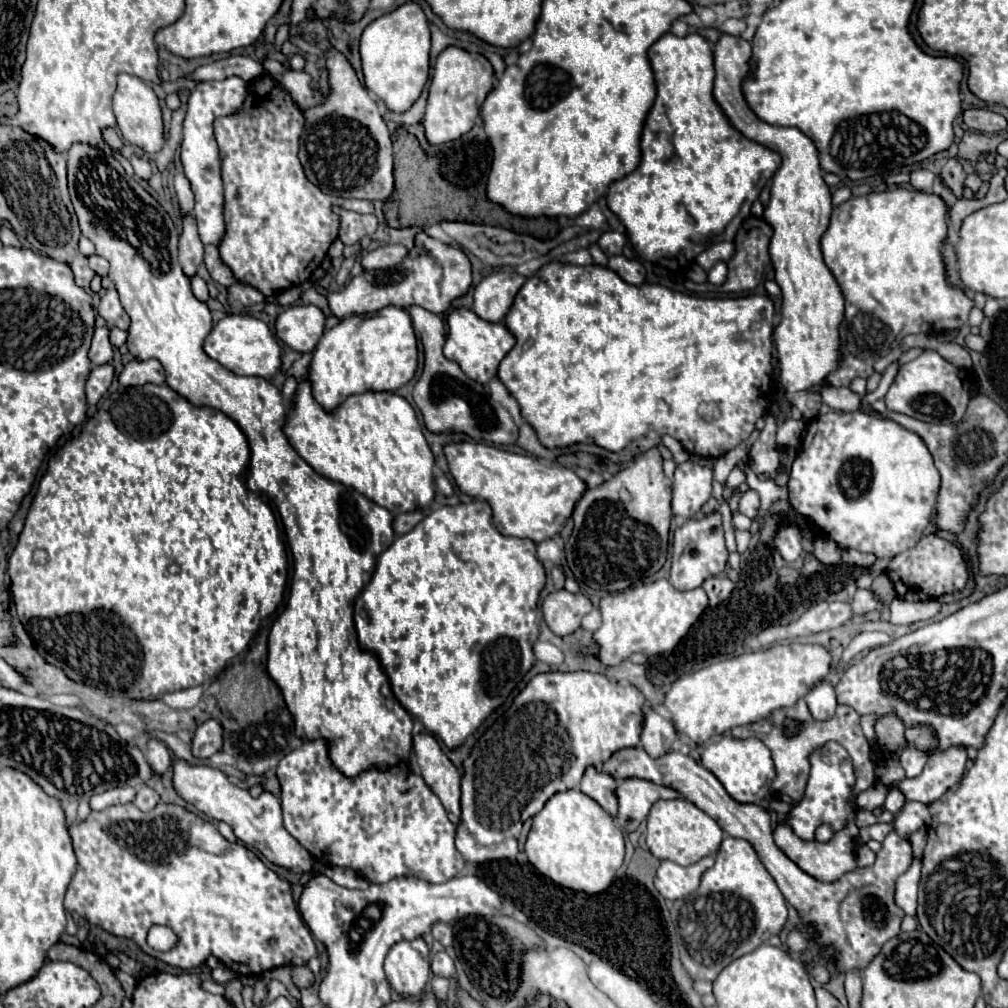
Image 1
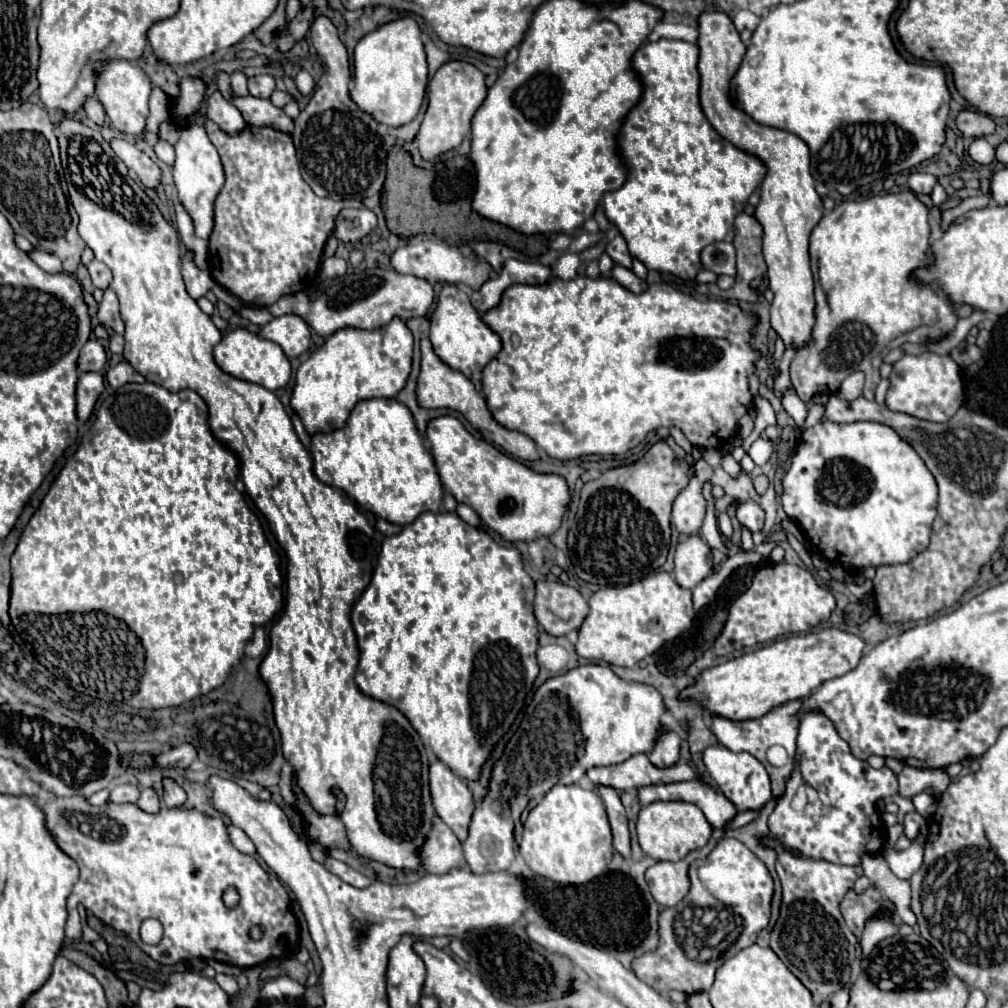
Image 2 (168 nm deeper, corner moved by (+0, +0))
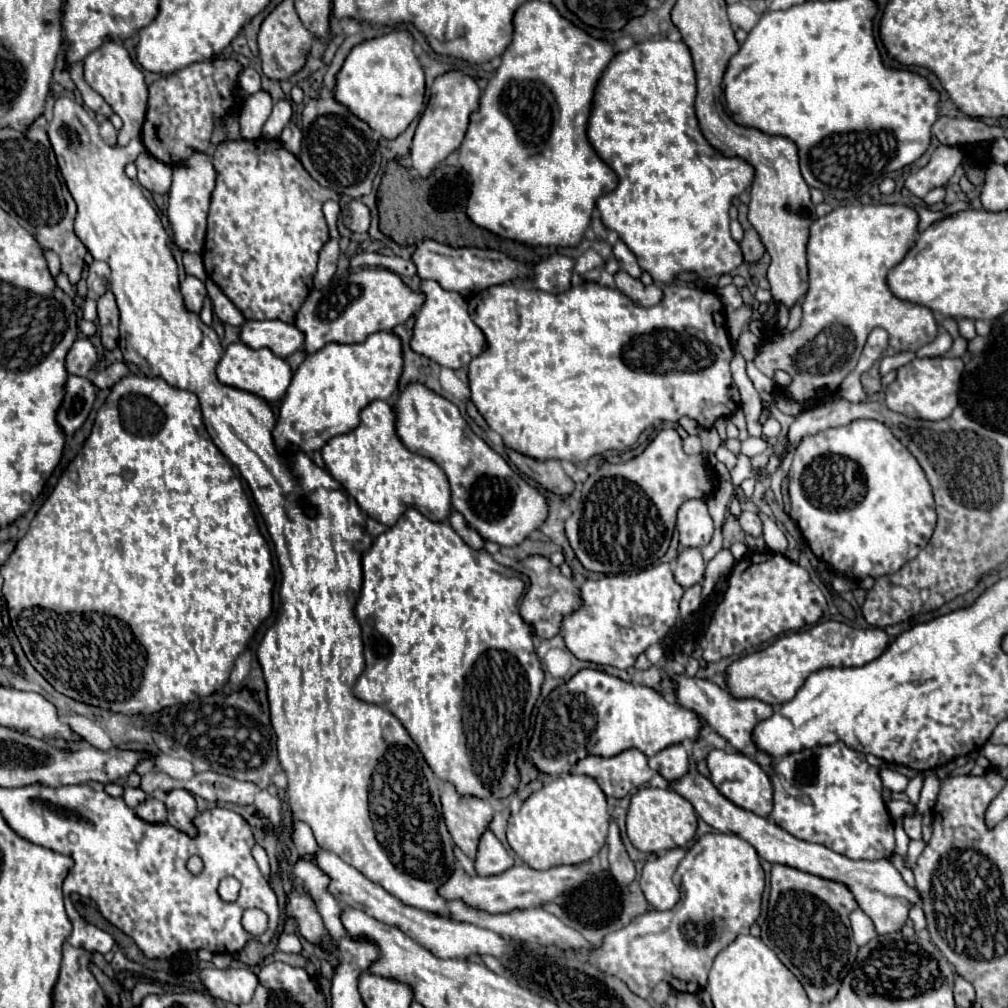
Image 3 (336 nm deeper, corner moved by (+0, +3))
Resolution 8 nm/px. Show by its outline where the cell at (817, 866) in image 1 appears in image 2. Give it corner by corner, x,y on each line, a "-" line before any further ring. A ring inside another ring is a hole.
777,854
775,868
783,884
783,904
781,916
771,932
771,948
809,988
813,1002
821,1004
849,982
857,938
847,928
839,912
839,902
863,874
863,868
831,864
827,860
797,854

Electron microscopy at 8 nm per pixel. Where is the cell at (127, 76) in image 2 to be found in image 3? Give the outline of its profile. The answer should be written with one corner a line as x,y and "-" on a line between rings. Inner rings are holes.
105,41
99,49
91,51
85,61
85,81
91,89
95,89
111,107
113,111
123,119
123,129
117,137
117,147
125,147
131,139
141,135
143,117
147,113
147,85
143,79
143,71
133,65
127,49
119,41

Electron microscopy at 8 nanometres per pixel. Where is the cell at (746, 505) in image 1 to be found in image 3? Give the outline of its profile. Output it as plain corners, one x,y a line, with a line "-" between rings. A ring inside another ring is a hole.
743,511
739,517
739,525
741,529
751,535
751,537
759,537
761,535
761,519
757,517
757,513
751,511

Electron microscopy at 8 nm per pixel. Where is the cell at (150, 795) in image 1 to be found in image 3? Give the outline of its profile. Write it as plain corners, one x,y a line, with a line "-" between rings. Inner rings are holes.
149,797
139,807
135,807
135,815
147,823
165,823
167,821
167,809
161,801
155,797

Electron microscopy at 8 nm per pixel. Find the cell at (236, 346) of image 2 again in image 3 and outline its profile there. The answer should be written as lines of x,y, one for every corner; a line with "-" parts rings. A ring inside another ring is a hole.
233,343
227,347
227,351
223,353
223,357
217,365
217,377
223,385
229,385
229,387
235,387
241,391
249,391
249,393
265,399
267,403
277,403
285,395
293,373
289,369
287,361
273,355
269,349
255,351
243,343

